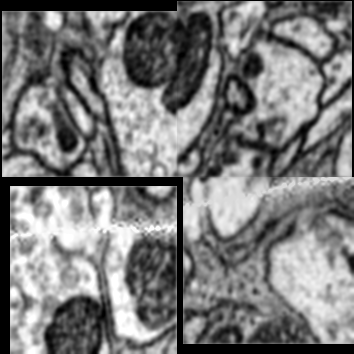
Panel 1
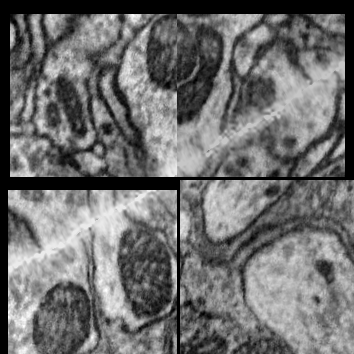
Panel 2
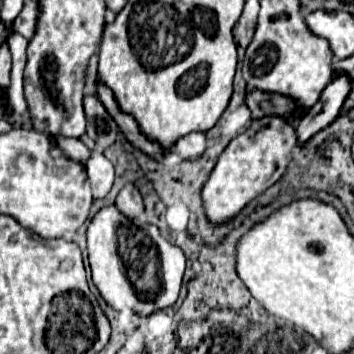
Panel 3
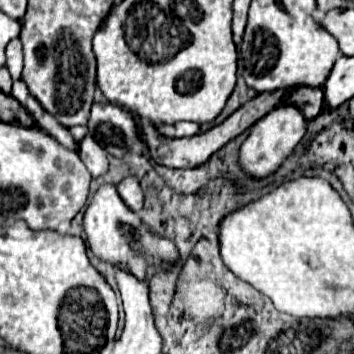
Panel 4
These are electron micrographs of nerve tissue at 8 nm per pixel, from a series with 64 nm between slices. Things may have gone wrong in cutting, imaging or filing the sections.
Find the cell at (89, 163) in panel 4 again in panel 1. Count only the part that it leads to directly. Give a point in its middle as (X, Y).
(102, 199)

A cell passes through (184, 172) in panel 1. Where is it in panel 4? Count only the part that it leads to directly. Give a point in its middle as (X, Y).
(182, 130)

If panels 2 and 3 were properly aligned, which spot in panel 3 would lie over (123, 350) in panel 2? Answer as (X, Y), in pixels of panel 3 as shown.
(129, 348)

